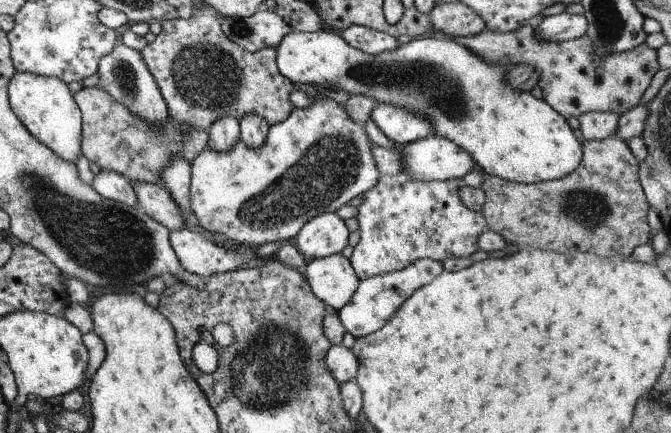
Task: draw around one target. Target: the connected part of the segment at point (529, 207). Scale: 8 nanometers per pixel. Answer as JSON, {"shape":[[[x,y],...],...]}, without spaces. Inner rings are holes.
{"shape":[[[611,135],[601,140],[581,141],[579,166],[557,180],[523,184],[485,173],[479,186],[485,194],[483,206],[479,208],[485,229],[499,234],[505,244],[529,244],[529,249],[537,249],[537,244],[565,244],[579,252],[579,244],[601,244],[601,257],[627,258],[635,246],[649,243],[652,235],[646,220],[649,206],[637,178],[637,164],[639,161],[627,148],[626,141]]]}

